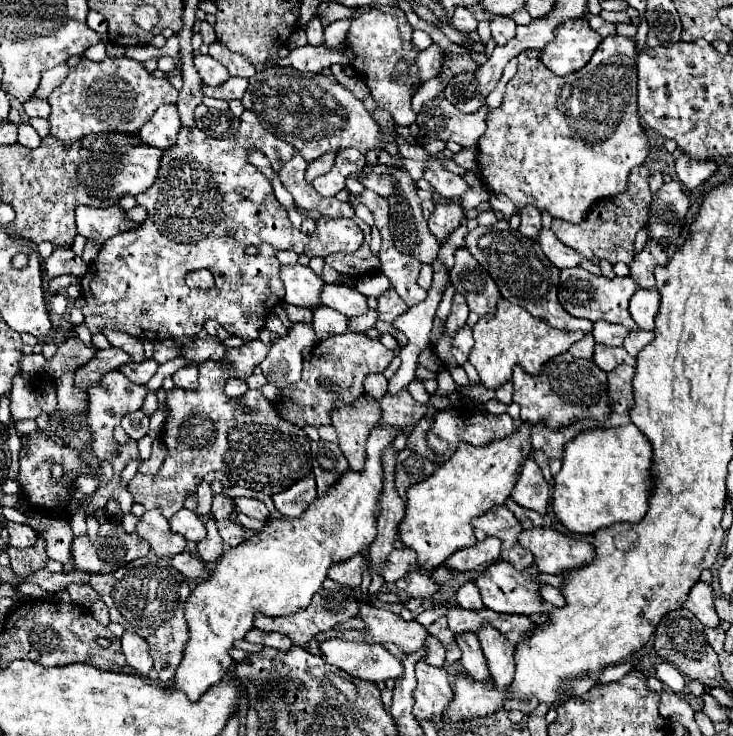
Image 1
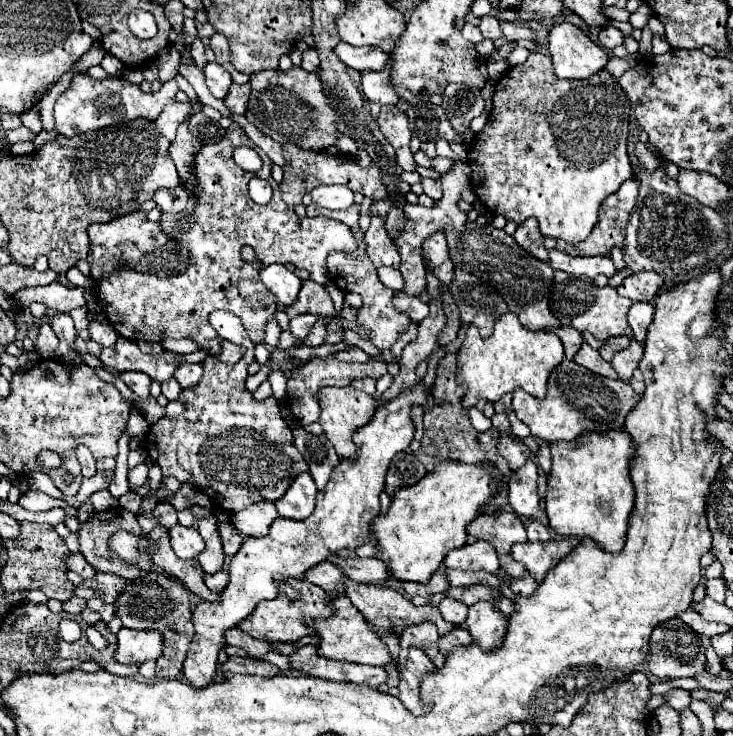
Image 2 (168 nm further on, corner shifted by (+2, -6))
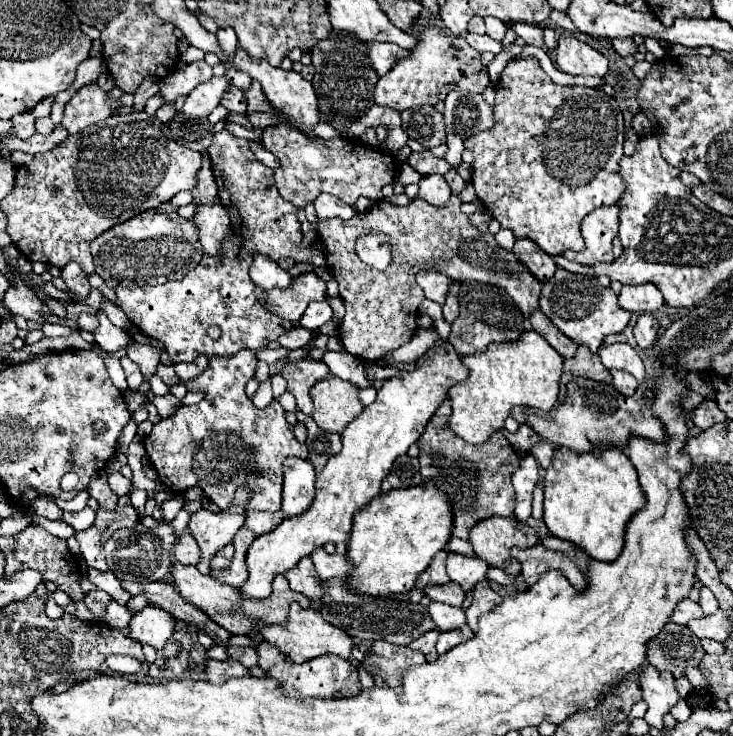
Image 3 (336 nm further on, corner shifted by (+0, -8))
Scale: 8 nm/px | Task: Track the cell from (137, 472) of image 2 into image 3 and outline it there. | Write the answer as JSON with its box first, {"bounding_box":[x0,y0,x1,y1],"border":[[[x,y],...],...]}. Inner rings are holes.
{"bounding_box":[130,489,148,518],"border":[[[134,489],[134,493],[130,493],[130,499],[132,499],[132,505],[134,509],[136,509],[136,513],[138,513],[140,518],[143,517],[145,515],[144,503],[146,503],[146,499],[148,499],[146,491]]]}

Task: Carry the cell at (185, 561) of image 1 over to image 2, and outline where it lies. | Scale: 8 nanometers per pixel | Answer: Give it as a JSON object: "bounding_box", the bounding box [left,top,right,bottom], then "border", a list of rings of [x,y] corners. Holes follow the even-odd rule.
{"bounding_box":[204,571,228,593],"border":[[[218,571],[214,575],[204,575],[204,583],[210,591],[220,593],[228,585],[228,571]]]}

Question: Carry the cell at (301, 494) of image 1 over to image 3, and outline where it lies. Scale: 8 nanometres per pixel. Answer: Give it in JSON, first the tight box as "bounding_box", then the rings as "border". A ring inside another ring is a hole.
{"bounding_box":[282,457,316,515],"border":[[[288,457],[284,461],[282,511],[286,515],[300,515],[310,507],[314,501],[314,477],[316,471],[308,459]]]}

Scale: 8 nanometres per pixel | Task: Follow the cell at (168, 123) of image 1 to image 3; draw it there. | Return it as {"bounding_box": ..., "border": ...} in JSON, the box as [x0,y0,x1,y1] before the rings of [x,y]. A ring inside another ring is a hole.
{"bounding_box":[180,77,230,117],"border":[[[212,77],[210,81],[198,85],[184,103],[184,109],[180,111],[180,115],[186,117],[208,117],[212,113],[212,109],[220,103],[222,95],[226,93],[226,89],[230,89],[230,83],[226,77]]]}

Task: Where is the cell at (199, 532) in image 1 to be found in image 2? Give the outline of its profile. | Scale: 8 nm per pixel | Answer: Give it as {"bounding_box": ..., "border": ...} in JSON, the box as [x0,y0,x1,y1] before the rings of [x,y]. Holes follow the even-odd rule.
{"bounding_box":[170,523,204,559],"border":[[[176,523],[170,529],[170,545],[180,559],[192,559],[204,549],[204,541],[194,527],[184,527]]]}

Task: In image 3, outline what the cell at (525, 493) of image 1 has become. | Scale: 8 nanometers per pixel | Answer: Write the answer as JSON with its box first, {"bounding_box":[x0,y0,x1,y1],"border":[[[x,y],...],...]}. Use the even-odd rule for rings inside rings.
{"bounding_box":[512,455,538,521],"border":[[[526,455],[520,461],[520,467],[512,475],[512,485],[516,491],[516,509],[514,517],[518,521],[528,521],[532,509],[532,491],[538,481],[538,463],[532,455]]]}

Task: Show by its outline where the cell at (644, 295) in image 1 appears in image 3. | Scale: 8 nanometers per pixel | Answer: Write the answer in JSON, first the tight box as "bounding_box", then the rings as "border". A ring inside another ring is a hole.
{"bounding_box":[634,313,658,349],"border":[[[642,313],[634,325],[634,337],[638,347],[648,349],[652,347],[652,343],[656,341],[656,333],[658,333],[658,321],[654,319],[652,313]]]}

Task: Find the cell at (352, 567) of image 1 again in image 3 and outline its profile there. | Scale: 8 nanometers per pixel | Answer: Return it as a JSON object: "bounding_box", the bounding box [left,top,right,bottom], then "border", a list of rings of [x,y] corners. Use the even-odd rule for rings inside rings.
{"bounding_box":[284,557,322,599],"border":[[[302,557],[298,565],[290,571],[284,573],[284,577],[290,581],[290,589],[306,595],[308,599],[320,599],[322,597],[322,587],[320,587],[320,577],[314,571],[314,565],[310,557]]]}

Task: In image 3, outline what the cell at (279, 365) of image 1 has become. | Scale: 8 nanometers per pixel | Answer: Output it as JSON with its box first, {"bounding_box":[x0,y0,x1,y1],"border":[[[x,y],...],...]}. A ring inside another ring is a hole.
{"bounding_box":[300,301,332,331],"border":[[[312,301],[308,305],[308,309],[304,311],[300,325],[308,331],[318,331],[330,317],[332,317],[332,309],[330,309],[328,301]]]}

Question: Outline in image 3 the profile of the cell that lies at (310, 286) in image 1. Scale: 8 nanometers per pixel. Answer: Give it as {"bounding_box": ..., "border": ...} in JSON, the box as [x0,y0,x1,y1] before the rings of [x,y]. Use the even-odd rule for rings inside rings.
{"bounding_box":[250,255,290,289],"border":[[[254,255],[254,261],[250,265],[250,277],[260,289],[286,289],[290,285],[290,273],[284,271],[276,261],[272,261],[266,255]]]}

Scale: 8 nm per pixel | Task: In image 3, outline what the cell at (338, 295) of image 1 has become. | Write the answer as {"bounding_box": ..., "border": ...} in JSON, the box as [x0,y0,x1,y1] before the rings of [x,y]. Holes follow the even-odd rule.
{"bounding_box":[260,273,326,321],"border":[[[302,273],[292,279],[286,289],[270,289],[264,291],[260,303],[274,315],[284,317],[288,321],[298,321],[306,311],[310,301],[324,301],[326,283],[314,273]]]}

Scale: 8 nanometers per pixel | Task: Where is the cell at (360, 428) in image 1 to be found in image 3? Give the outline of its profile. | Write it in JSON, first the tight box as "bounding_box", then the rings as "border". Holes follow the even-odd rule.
{"bounding_box":[310,375,364,433],"border":[[[336,375],[314,383],[310,397],[314,401],[314,421],[318,427],[332,433],[342,433],[344,427],[364,409],[358,399],[358,387]]]}

